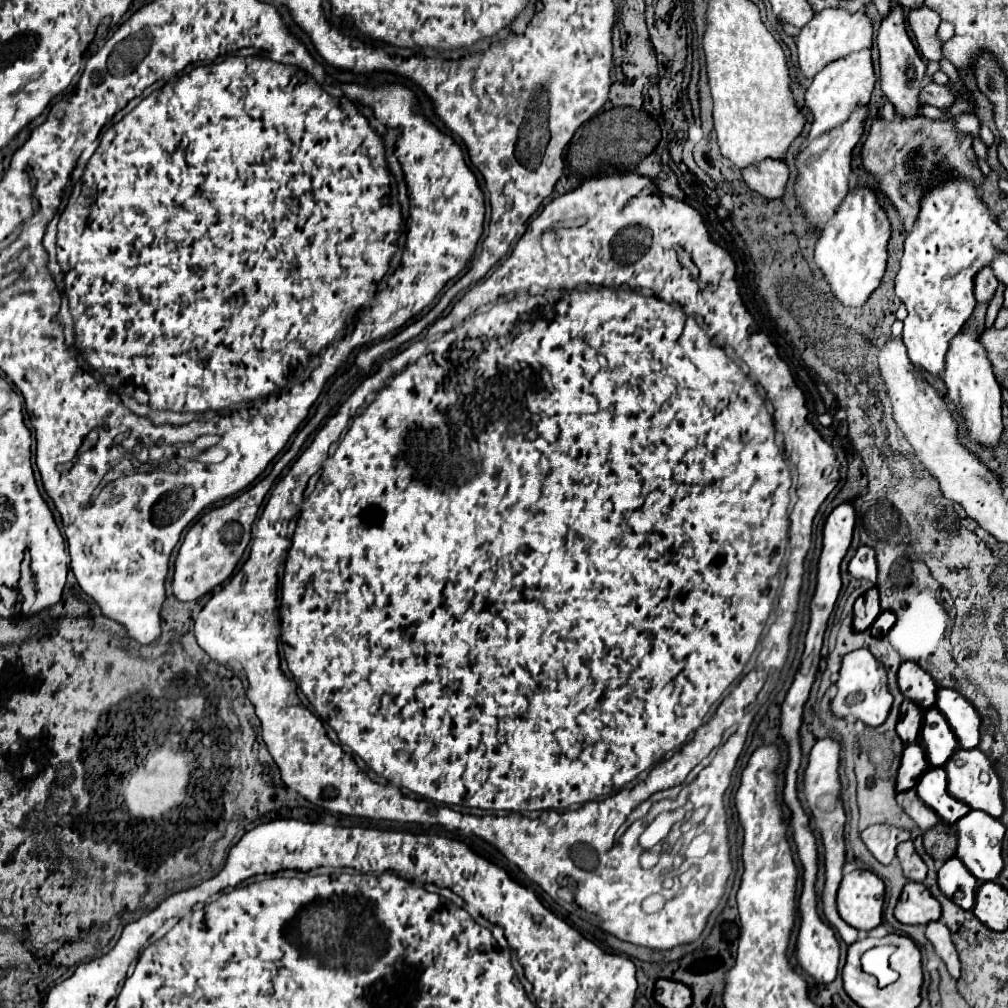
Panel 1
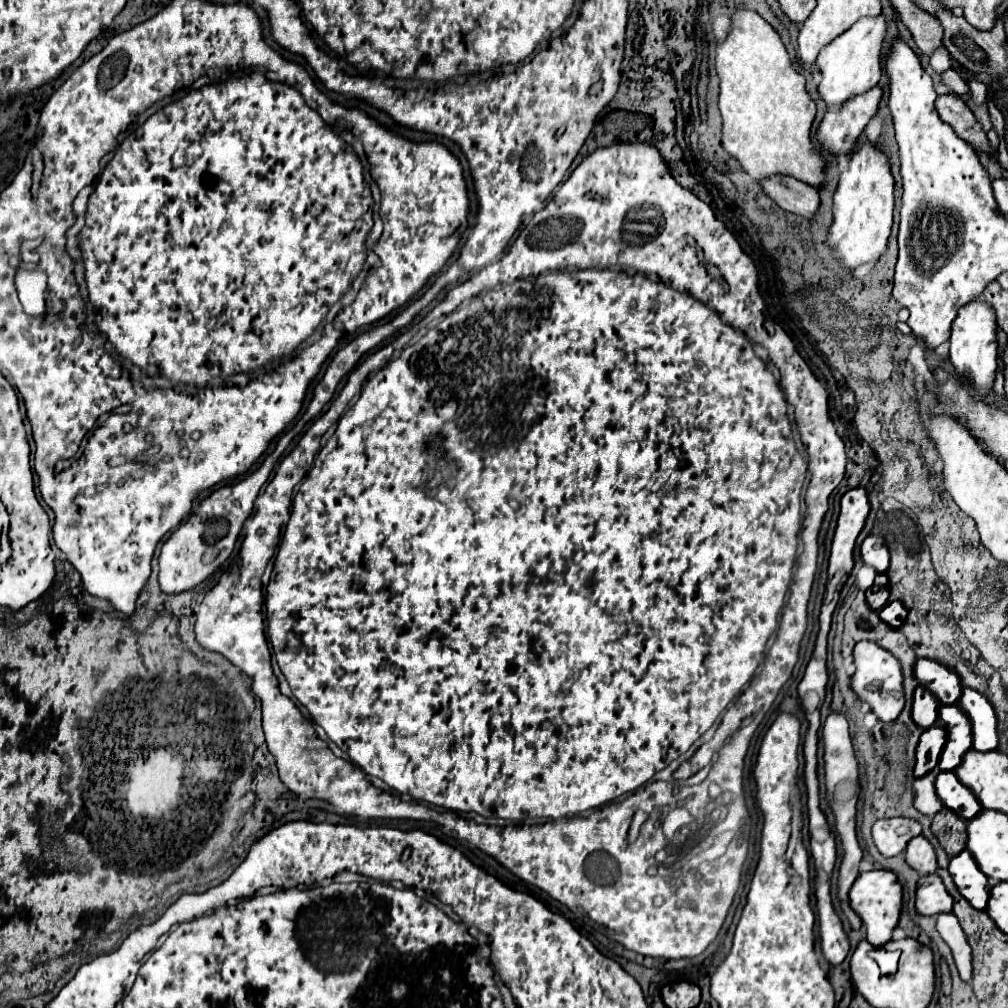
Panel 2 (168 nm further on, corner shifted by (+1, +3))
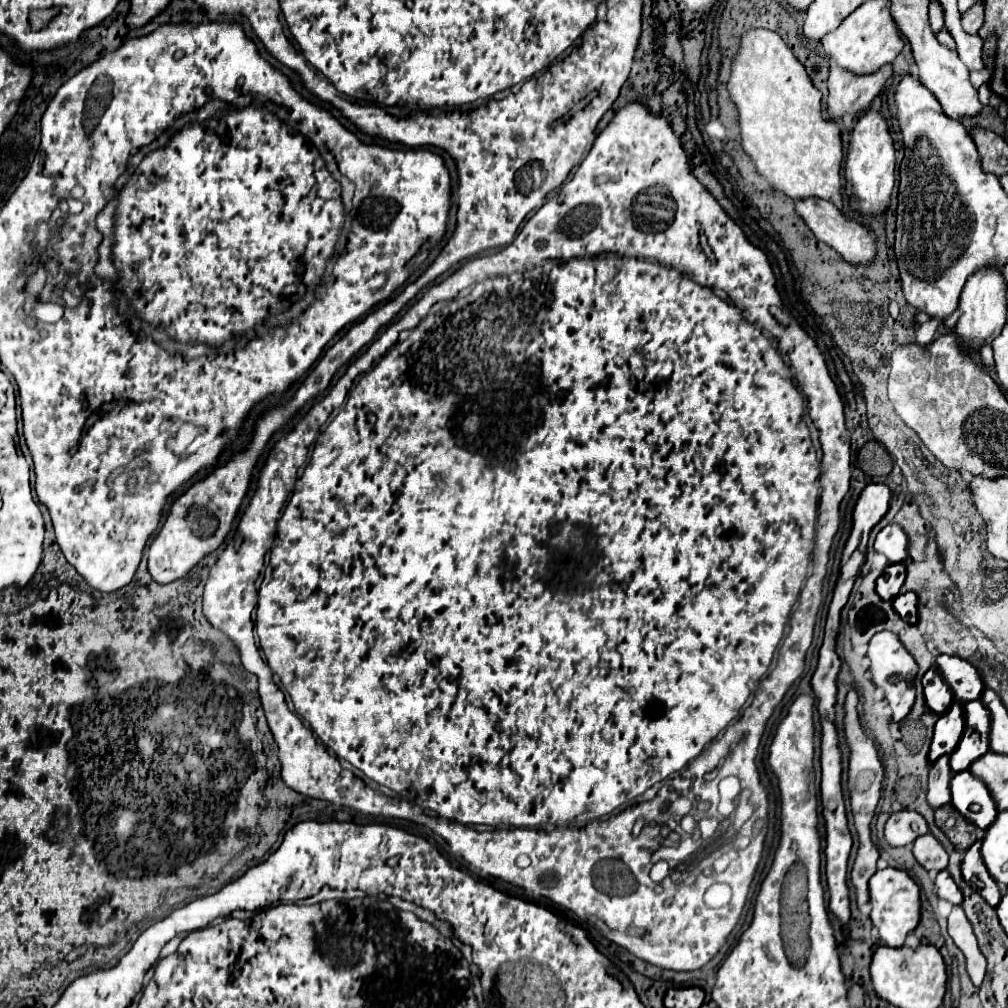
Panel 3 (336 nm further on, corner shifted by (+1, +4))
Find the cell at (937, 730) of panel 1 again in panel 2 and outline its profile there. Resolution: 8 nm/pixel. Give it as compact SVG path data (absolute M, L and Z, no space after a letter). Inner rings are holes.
M942 705L938 713L940 723L948 731L948 741L940 757L940 771L954 771L966 751L972 749L972 723L958 705Z

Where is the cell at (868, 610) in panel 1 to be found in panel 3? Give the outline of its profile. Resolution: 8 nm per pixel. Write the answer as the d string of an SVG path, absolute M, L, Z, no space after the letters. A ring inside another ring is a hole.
M890 564L884 574L876 580L876 594L882 600L894 600L900 594L900 586L904 584L906 570L904 564Z

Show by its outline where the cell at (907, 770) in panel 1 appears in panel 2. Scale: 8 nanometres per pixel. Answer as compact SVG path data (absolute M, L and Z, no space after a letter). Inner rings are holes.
M942 725L928 727L922 733L918 749L916 749L916 767L914 767L916 777L926 775L928 771L932 771L938 765L944 743L946 743L946 731Z

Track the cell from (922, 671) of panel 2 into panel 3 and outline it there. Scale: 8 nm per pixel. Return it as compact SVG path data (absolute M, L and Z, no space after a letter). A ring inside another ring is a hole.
M938 656L936 658L936 670L944 678L944 682L950 686L954 694L954 702L970 702L980 698L980 690L984 690L984 682L976 668L958 658L958 656Z

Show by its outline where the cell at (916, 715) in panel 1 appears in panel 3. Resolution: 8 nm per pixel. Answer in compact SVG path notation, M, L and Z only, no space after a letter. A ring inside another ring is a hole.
M934 668L924 674L922 686L924 686L924 698L928 710L932 710L938 716L944 714L952 704L952 692L948 690L948 686L944 686L944 680Z

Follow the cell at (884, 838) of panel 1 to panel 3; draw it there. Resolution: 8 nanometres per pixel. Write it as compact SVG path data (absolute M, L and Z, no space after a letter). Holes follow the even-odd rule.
M912 810L894 812L884 826L884 838L894 848L912 844L918 836L926 832L928 832L926 820L918 812L912 812Z

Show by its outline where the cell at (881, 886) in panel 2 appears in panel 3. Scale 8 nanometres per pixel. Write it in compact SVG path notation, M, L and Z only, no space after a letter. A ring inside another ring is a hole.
M884 868L878 870L868 884L870 890L870 904L872 904L872 914L870 920L878 928L878 936L886 946L898 948L904 944L906 934L910 934L920 918L920 888L918 884L908 876L904 870L896 868Z

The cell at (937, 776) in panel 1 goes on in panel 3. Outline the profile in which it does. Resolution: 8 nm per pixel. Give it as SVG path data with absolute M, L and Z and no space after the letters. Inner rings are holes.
M968 770L952 776L950 792L956 810L960 810L960 814L964 814L964 818L974 822L978 828L988 828L988 824L996 818L998 810L988 788Z

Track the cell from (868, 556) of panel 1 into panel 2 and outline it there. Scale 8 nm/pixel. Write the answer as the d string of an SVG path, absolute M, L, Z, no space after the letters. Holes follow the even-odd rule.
M868 535L862 543L862 559L866 565L876 567L878 573L886 573L890 567L890 549L880 535Z

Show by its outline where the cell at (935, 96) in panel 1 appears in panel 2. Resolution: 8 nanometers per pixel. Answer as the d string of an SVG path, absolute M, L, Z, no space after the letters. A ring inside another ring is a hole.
M940 95L936 99L936 109L938 109L940 119L944 123L948 123L960 139L964 139L976 151L982 151L990 157L996 157L982 125L976 121L976 117L972 115L972 111L968 109L968 105L964 101L960 101L954 95Z

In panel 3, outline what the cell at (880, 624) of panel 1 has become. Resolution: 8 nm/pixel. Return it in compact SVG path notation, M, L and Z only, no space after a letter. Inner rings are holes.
M912 592L898 594L892 600L892 606L894 606L894 610L900 614L900 618L904 622L916 624L916 620L918 620L918 616L916 616L916 594L912 594Z

